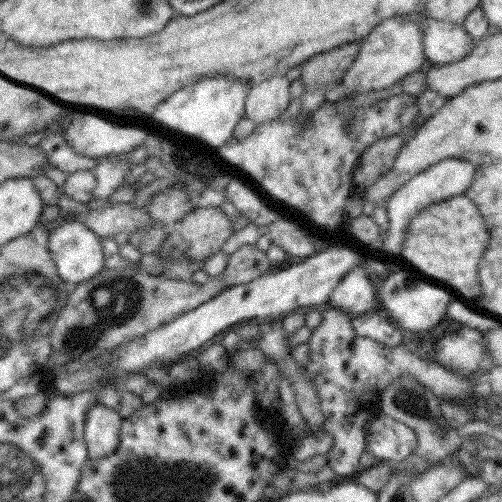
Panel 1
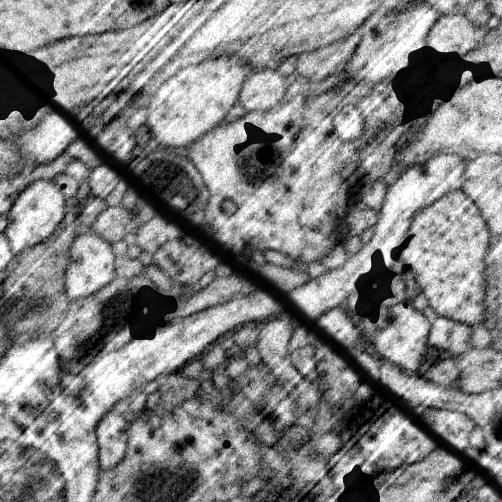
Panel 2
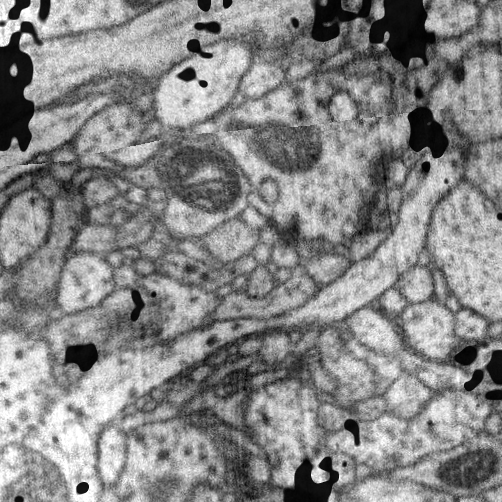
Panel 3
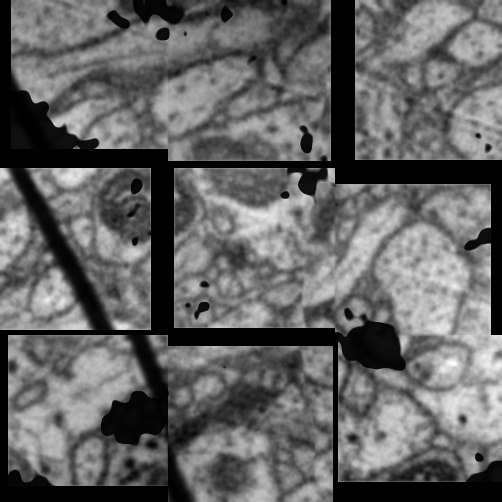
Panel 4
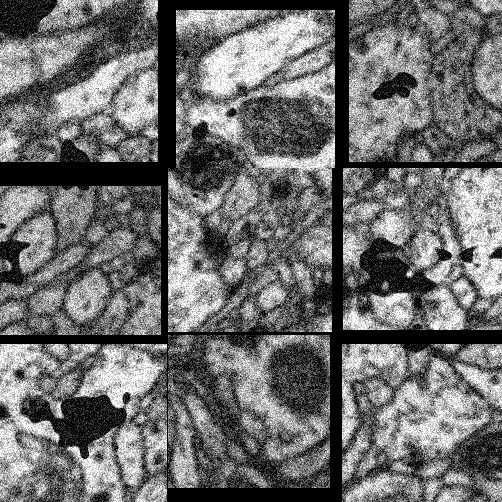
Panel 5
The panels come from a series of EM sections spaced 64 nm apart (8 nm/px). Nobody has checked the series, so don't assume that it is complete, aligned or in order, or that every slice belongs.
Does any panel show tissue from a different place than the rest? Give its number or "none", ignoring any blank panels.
none

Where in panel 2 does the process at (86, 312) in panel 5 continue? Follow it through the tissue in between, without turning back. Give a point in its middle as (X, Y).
(90, 266)

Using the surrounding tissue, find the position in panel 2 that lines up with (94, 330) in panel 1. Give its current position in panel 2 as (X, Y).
(98, 340)

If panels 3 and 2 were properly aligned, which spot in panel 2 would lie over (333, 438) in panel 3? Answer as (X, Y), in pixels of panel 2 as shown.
(336, 436)

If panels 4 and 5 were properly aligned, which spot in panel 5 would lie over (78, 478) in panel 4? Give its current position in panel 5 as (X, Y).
(122, 457)

